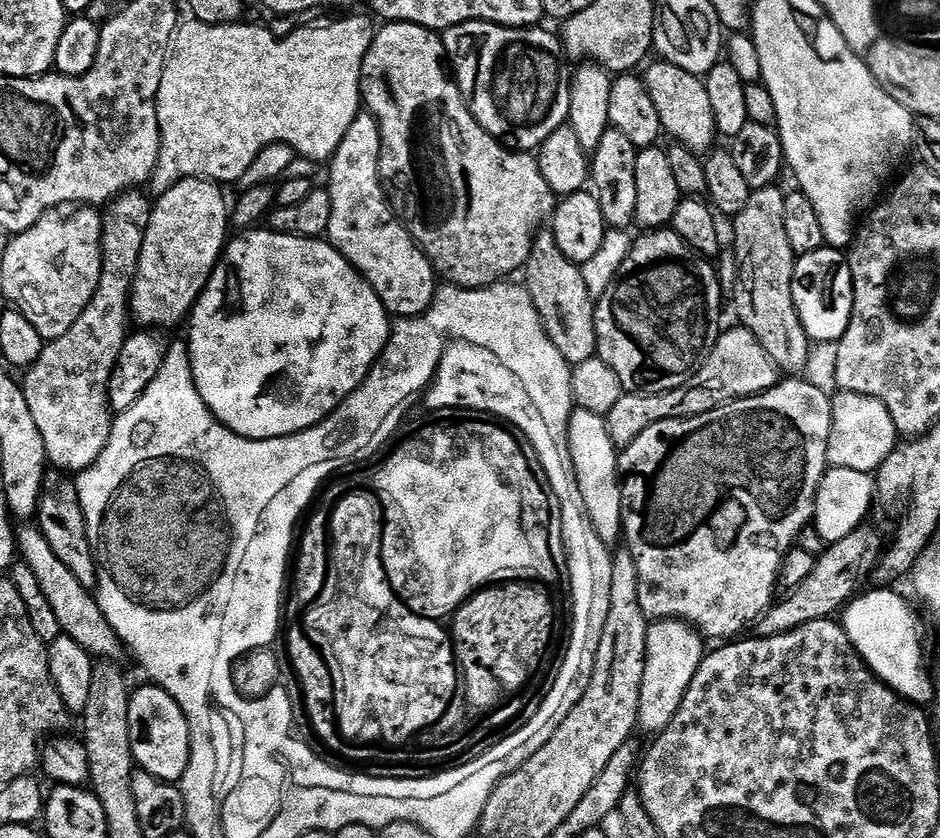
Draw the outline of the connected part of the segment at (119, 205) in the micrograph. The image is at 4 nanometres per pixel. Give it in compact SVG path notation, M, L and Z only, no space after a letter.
M127 190L119 192L116 196L108 201L102 212L102 223L104 225L104 233L100 236L100 245L102 246L102 274L98 278L98 290L94 290L94 298L90 298L90 302L86 306L86 310L82 310L82 314L78 318L78 322L74 322L74 326L70 326L70 330L66 330L66 334L62 334L56 340L50 340L45 343L42 354L38 358L38 362L32 365L23 373L22 387L24 397L26 398L26 406L30 406L30 414L34 417L34 423L38 426L38 434L42 434L42 442L44 449L48 455L48 464L53 469L59 470L64 474L79 474L85 472L87 468L102 454L102 450L106 446L106 442L112 433L113 413L110 411L108 402L108 383L110 382L110 374L114 370L114 366L118 362L118 354L122 350L126 337L129 335L130 327L130 297L132 295L132 283L136 281L136 271L138 270L138 262L142 254L142 242L144 241L144 232L150 226L150 218L154 207L153 201L147 195L143 196L143 191Z

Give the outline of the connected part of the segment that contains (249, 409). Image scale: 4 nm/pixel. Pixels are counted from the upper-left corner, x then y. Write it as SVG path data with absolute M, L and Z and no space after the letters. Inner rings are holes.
M260 230L241 231L236 234L240 236L233 235L227 241L220 261L217 262L216 269L212 271L212 277L204 287L204 293L196 301L196 306L192 310L190 323L187 325L189 328L186 343L196 389L212 415L234 434L244 436L248 440L269 440L293 436L295 432L301 432L322 423L366 379L370 369L376 365L376 359L382 354L384 343L388 340L390 320L376 291L327 239L291 236L271 230L256 231Z

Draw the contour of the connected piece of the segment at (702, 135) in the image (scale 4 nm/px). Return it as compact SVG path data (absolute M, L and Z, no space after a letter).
M649 63L643 69L642 79L650 94L650 102L654 102L654 110L658 110L661 129L667 135L669 132L675 143L683 144L690 151L697 154L707 153L712 148L711 144L718 140L718 133L714 122L714 110L710 106L710 94L706 94L703 79L682 70L682 66L659 63Z

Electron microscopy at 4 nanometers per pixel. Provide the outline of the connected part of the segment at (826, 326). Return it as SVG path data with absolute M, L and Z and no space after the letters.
M823 246L816 252L801 255L795 261L793 270L793 304L800 316L801 324L805 328L808 339L812 342L837 341L846 334L850 326L850 318L854 310L854 290L852 289L852 271L848 265L848 257L843 251Z

